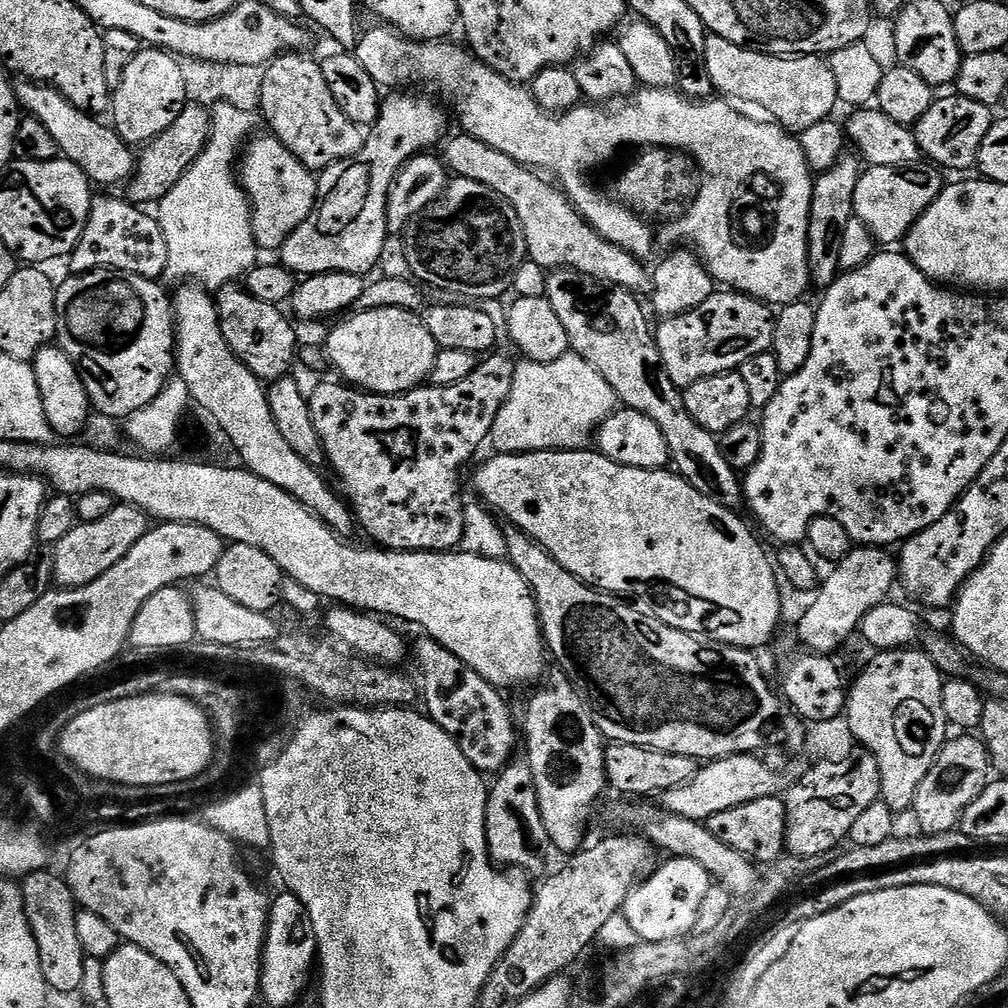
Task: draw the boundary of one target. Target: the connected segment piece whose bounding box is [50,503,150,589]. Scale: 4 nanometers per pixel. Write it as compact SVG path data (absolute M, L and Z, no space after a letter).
M122 503L113 506L110 514L106 514L106 518L98 518L98 522L77 523L76 528L66 534L66 538L54 545L51 553L55 583L65 589L81 588L94 582L99 576L106 574L106 570L122 562L122 558L126 558L132 547L147 534L149 527L149 517L142 509Z

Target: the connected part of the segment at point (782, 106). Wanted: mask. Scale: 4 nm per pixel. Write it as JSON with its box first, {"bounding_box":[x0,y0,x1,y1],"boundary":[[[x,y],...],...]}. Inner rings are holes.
{"bounding_box":[706,34,838,134],"boundary":[[[709,34],[706,38],[706,70],[712,79],[713,89],[721,97],[731,98],[733,101],[745,100],[748,104],[757,104],[758,107],[765,108],[769,112],[767,115],[775,123],[781,124],[793,134],[804,132],[806,126],[814,126],[814,122],[829,119],[833,115],[832,107],[838,104],[838,86],[834,70],[831,69],[829,61],[820,54],[768,56],[765,52],[743,48],[734,42],[726,42],[726,38]]]}

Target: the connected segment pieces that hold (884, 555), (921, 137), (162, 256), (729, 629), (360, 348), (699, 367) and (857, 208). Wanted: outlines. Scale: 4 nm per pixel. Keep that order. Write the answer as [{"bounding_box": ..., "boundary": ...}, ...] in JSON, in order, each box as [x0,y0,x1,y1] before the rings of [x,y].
[{"bounding_box":[800,546,898,654],"boundary":[[[856,546],[848,553],[846,558],[842,558],[833,568],[828,577],[823,577],[822,583],[815,589],[816,597],[812,600],[812,605],[800,616],[800,640],[805,649],[809,652],[821,654],[836,654],[836,651],[847,642],[853,635],[857,635],[862,618],[870,614],[879,604],[885,603],[892,592],[892,587],[898,584],[898,560],[891,551],[880,546]]]},{"bounding_box":[914,94,994,169],"boundary":[[[951,94],[952,96],[944,96],[933,99],[931,106],[922,113],[914,125],[914,133],[916,141],[920,147],[921,153],[933,165],[939,166],[941,169],[947,168],[972,168],[977,167],[976,155],[982,146],[982,138],[986,138],[986,130],[990,130],[994,119],[993,109],[982,102],[974,102],[970,98],[959,94]]]},{"bounding_box":[67,195,168,281],"boundary":[[[97,195],[92,202],[90,218],[86,222],[86,230],[78,242],[78,246],[72,251],[67,261],[68,272],[73,276],[83,276],[86,272],[93,272],[95,268],[113,268],[116,272],[133,272],[139,276],[145,276],[147,280],[159,281],[168,271],[168,251],[166,250],[166,238],[160,229],[159,219],[155,215],[147,216],[143,207],[137,206],[127,199],[119,200],[116,196]]]},{"bounding_box":[472,450,780,650],"boundary":[[[549,450],[547,452],[496,454],[493,455],[493,460],[486,461],[473,474],[472,484],[476,487],[477,494],[481,496],[479,499],[493,513],[499,514],[504,520],[508,519],[507,523],[511,527],[520,528],[532,540],[537,540],[566,571],[574,574],[584,583],[599,588],[602,592],[619,594],[624,598],[661,596],[664,600],[673,600],[674,603],[680,604],[680,616],[667,617],[666,623],[671,628],[677,628],[683,632],[693,634],[705,632],[711,639],[721,640],[723,644],[733,644],[749,650],[760,650],[763,644],[770,643],[776,627],[780,624],[780,588],[776,585],[778,572],[770,556],[764,553],[763,546],[756,541],[755,534],[736,517],[737,513],[731,508],[723,508],[721,504],[710,499],[708,494],[698,494],[698,490],[694,490],[694,486],[690,486],[690,482],[686,482],[675,471],[622,466],[618,462],[606,458],[599,450],[588,451]]]},{"bounding_box":[326,308,438,396],"boundary":[[[375,308],[369,312],[357,311],[357,316],[344,320],[328,336],[326,360],[341,372],[349,385],[366,392],[382,396],[392,396],[395,392],[408,392],[411,388],[421,387],[431,377],[432,367],[438,351],[430,330],[426,330],[423,319],[415,312],[397,308]]]},{"bounding_box":[654,290,776,390],"boundary":[[[717,290],[700,306],[677,316],[663,317],[659,323],[654,328],[658,354],[666,374],[670,374],[670,382],[681,390],[702,378],[737,371],[754,354],[771,352],[776,325],[769,305],[735,290]]]},{"bounding_box":[852,162,946,246],"boundary":[[[921,162],[915,166],[895,168],[894,166],[868,166],[861,171],[858,178],[858,186],[854,190],[854,206],[852,211],[855,219],[861,220],[868,228],[873,241],[880,246],[896,246],[903,241],[909,230],[913,228],[922,213],[928,209],[946,187],[946,180],[943,180],[941,169],[928,162]]]}]

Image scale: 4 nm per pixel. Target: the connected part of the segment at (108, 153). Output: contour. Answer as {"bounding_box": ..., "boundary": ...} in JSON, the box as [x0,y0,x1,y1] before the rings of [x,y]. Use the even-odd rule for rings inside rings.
{"bounding_box":[15,78,136,185],"boundary":[[[27,78],[15,85],[16,100],[27,115],[33,116],[58,142],[58,150],[63,159],[74,162],[88,175],[93,185],[120,184],[131,180],[136,170],[136,156],[133,149],[124,143],[124,139],[116,133],[115,127],[103,124],[91,112],[78,110],[62,93],[48,84],[38,84]]]}

